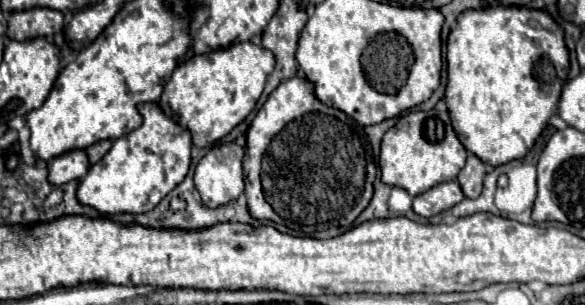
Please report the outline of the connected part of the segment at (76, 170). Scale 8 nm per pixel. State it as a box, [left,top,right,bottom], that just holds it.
[48,150,88,186]

